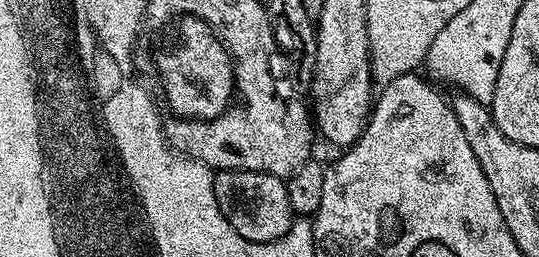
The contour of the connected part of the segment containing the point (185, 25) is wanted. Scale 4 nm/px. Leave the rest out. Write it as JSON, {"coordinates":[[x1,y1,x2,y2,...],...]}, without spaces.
{"coordinates":[[197,16,183,17,172,30,172,41,165,46,164,52,156,56,156,72,160,75,161,86,164,87,164,96,172,107,169,109,185,120,213,120,215,116,222,115,234,100,232,60,220,39,212,33,211,26,204,24]]}

